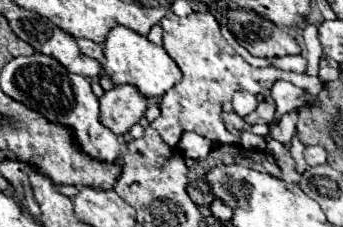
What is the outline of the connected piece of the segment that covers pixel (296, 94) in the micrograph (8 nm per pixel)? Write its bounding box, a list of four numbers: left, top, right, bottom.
[270,80,304,116]

